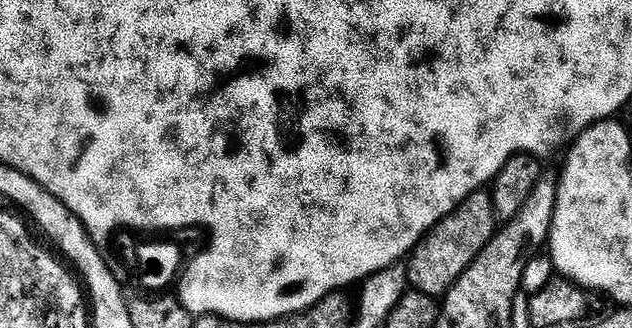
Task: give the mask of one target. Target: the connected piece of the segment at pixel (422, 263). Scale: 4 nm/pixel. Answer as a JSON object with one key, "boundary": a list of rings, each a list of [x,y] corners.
{"boundary":[[[485,188],[473,191],[450,214],[438,220],[409,251],[408,285],[427,296],[447,295],[498,229],[499,219],[493,207],[492,193]]]}

